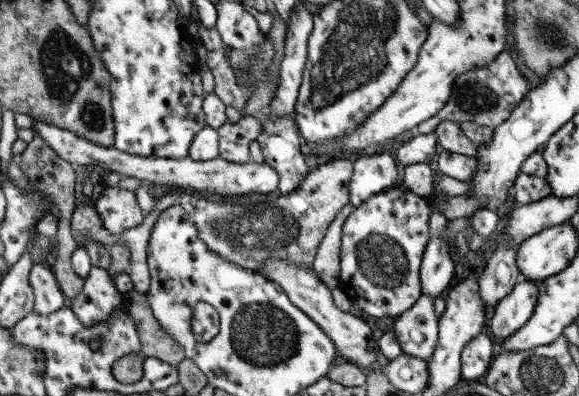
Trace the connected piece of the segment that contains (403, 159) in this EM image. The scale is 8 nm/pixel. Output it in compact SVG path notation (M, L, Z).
M435 131L429 134L417 133L414 137L403 143L398 149L395 158L399 166L417 164L418 162L429 162L435 159L435 146L438 136Z

